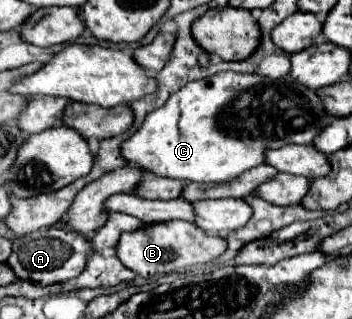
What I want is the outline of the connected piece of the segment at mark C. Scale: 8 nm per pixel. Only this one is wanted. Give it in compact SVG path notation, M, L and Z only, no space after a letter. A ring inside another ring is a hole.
M219 72L211 78L189 82L175 92L161 108L153 110L143 126L123 142L121 152L127 162L139 168L167 178L179 178L189 182L227 182L265 162L269 148L281 148L285 144L313 144L315 136L329 126L333 116L325 110L321 96L303 84L297 84L289 76L271 80L261 74Z

